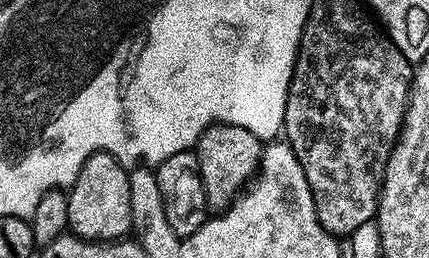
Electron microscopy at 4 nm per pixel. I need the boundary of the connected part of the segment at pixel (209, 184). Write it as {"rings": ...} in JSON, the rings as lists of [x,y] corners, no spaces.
{"rings":[[[219,123],[205,129],[194,146],[198,159],[200,178],[204,184],[204,200],[209,206],[217,205],[223,211],[236,200],[238,194],[251,182],[258,172],[262,143],[246,127],[221,125]]]}

